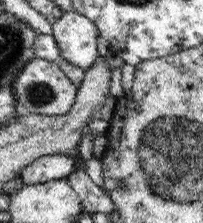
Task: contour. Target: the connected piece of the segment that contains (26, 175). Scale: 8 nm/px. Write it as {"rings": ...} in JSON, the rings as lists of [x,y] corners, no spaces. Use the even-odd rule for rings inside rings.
{"rings":[[[73,154],[39,157],[36,161],[32,161],[30,165],[26,165],[16,177],[22,180],[22,185],[65,179],[66,175],[75,169],[75,165]]]}

